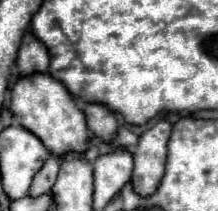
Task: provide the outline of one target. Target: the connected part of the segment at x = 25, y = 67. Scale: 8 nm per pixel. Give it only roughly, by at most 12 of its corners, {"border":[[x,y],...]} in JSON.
{"border":[[30,30],[22,38],[20,76],[48,72],[50,52]]}

